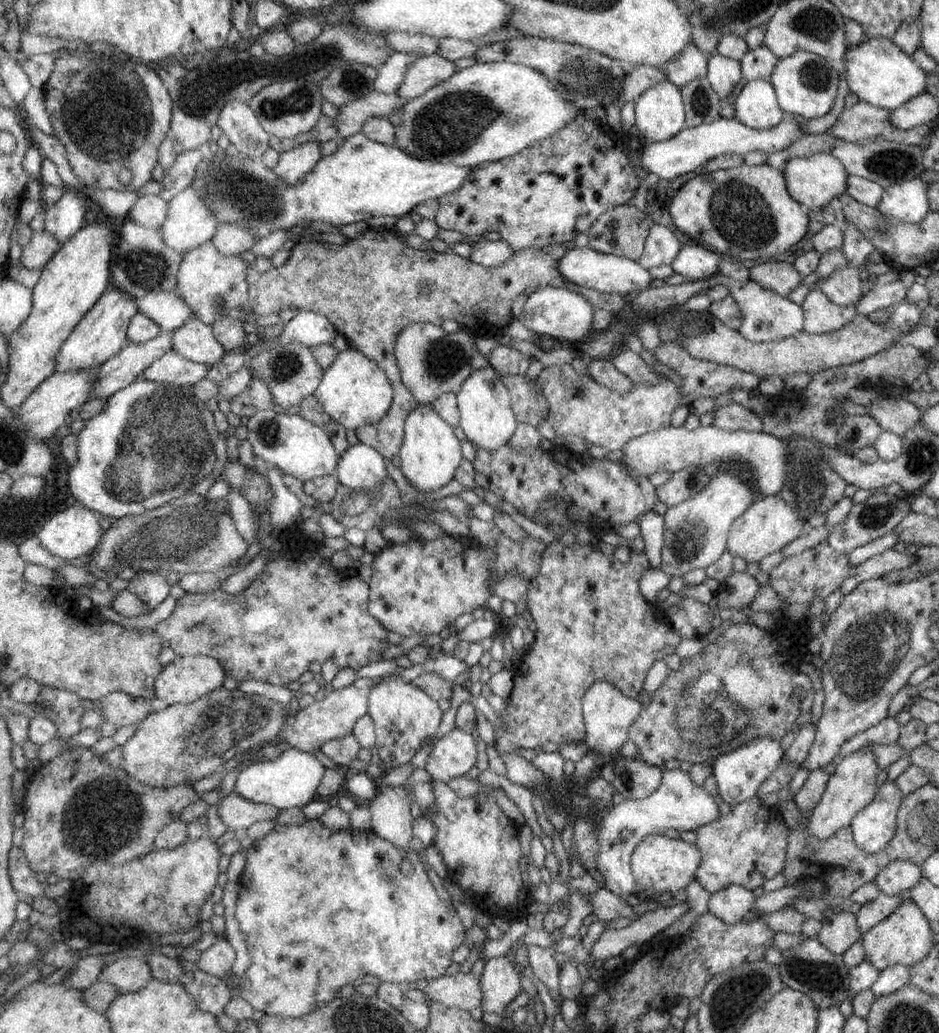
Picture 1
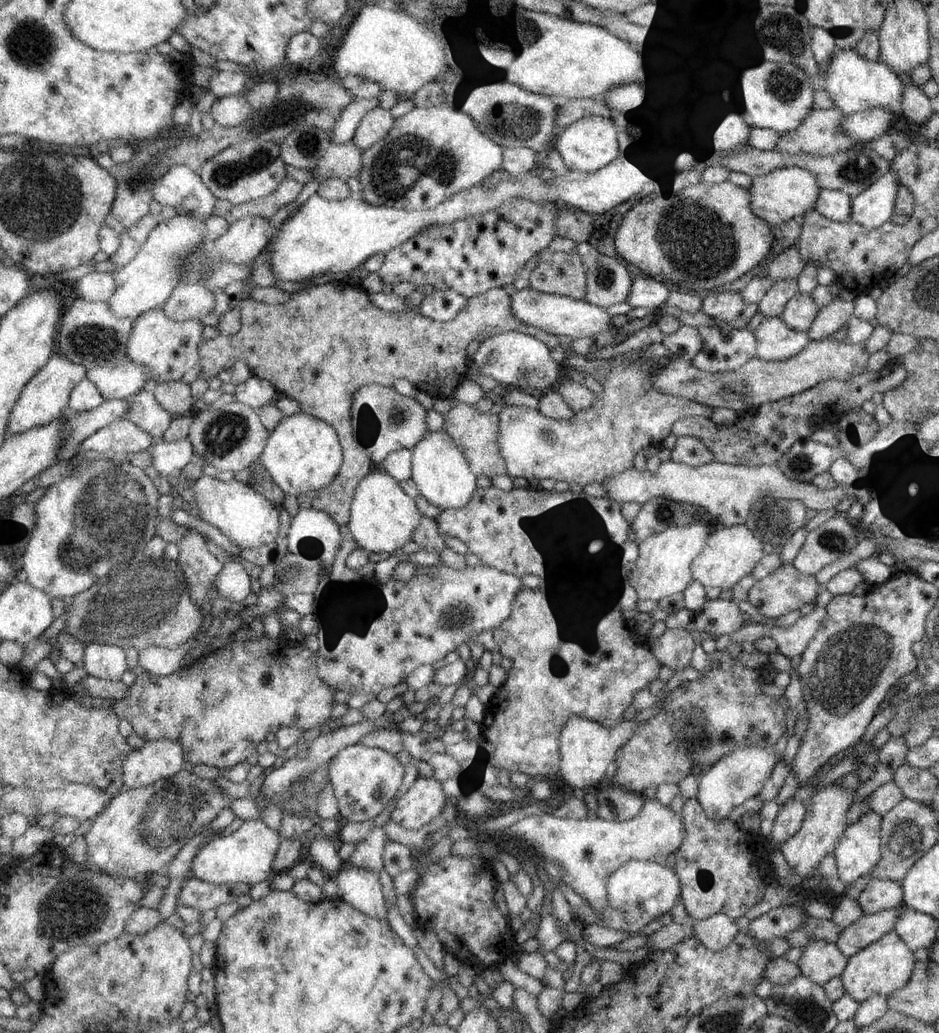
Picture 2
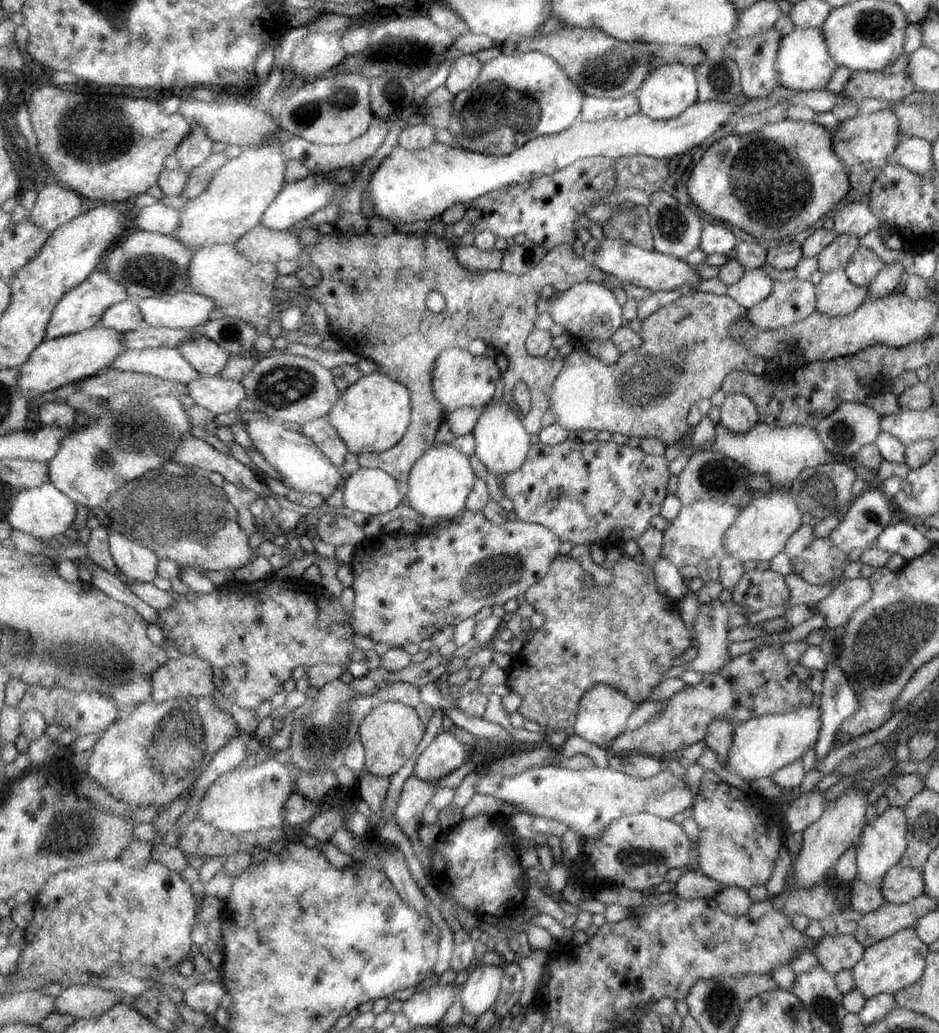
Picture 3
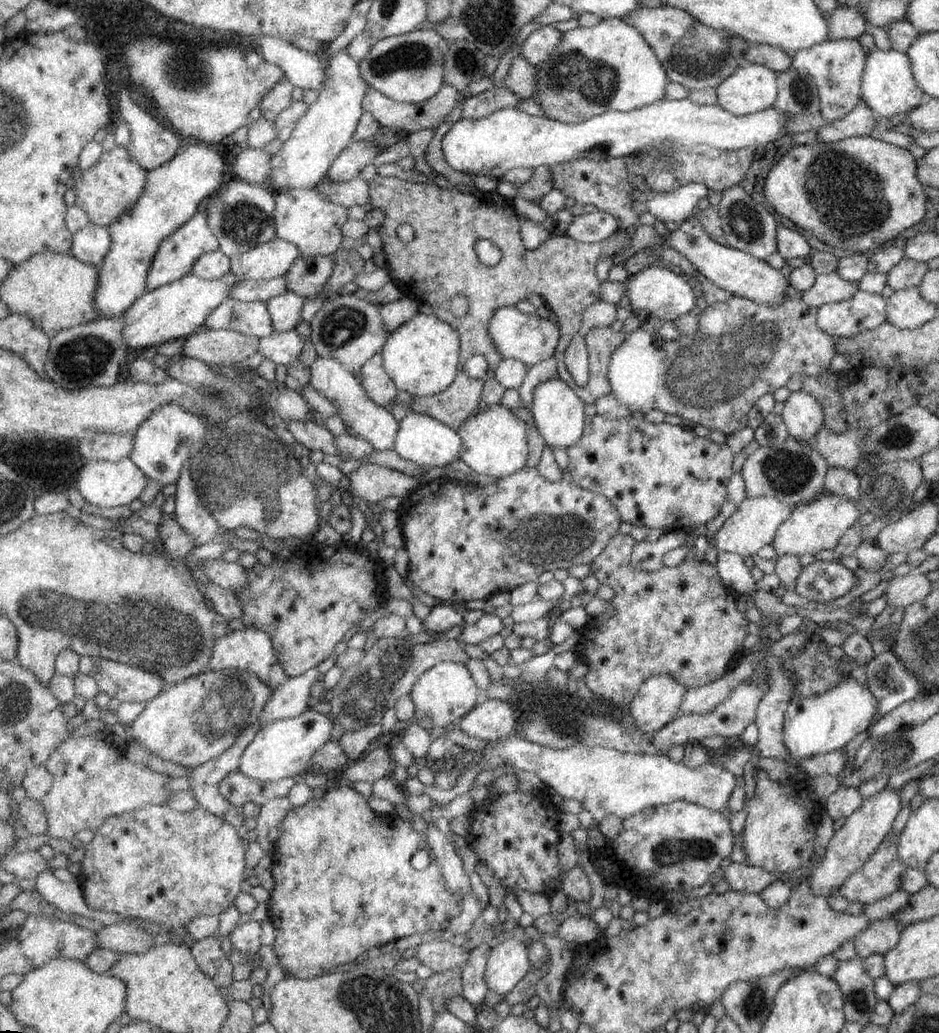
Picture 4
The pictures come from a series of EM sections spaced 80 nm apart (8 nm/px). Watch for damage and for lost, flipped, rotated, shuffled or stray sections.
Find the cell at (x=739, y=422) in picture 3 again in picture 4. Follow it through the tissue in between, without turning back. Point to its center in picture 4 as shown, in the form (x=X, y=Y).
(x=805, y=418)

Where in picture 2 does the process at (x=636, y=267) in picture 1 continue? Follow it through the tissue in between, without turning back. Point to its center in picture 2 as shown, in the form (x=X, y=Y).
(x=569, y=318)

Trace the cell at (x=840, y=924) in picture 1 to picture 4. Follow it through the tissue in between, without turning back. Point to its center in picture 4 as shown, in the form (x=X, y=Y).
(x=883, y=936)

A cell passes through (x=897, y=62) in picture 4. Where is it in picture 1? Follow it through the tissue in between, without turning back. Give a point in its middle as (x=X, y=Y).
(x=757, y=105)

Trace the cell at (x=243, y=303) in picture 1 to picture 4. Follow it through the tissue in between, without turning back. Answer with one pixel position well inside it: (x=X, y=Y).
(x=305, y=218)

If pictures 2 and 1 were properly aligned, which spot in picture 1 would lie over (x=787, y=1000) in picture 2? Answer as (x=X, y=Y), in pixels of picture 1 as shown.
(x=805, y=971)

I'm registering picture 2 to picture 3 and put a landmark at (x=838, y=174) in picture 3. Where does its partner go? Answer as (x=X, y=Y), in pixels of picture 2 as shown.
(x=768, y=228)

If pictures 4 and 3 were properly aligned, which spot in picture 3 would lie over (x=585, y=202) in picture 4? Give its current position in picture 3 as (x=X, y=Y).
(x=520, y=228)

